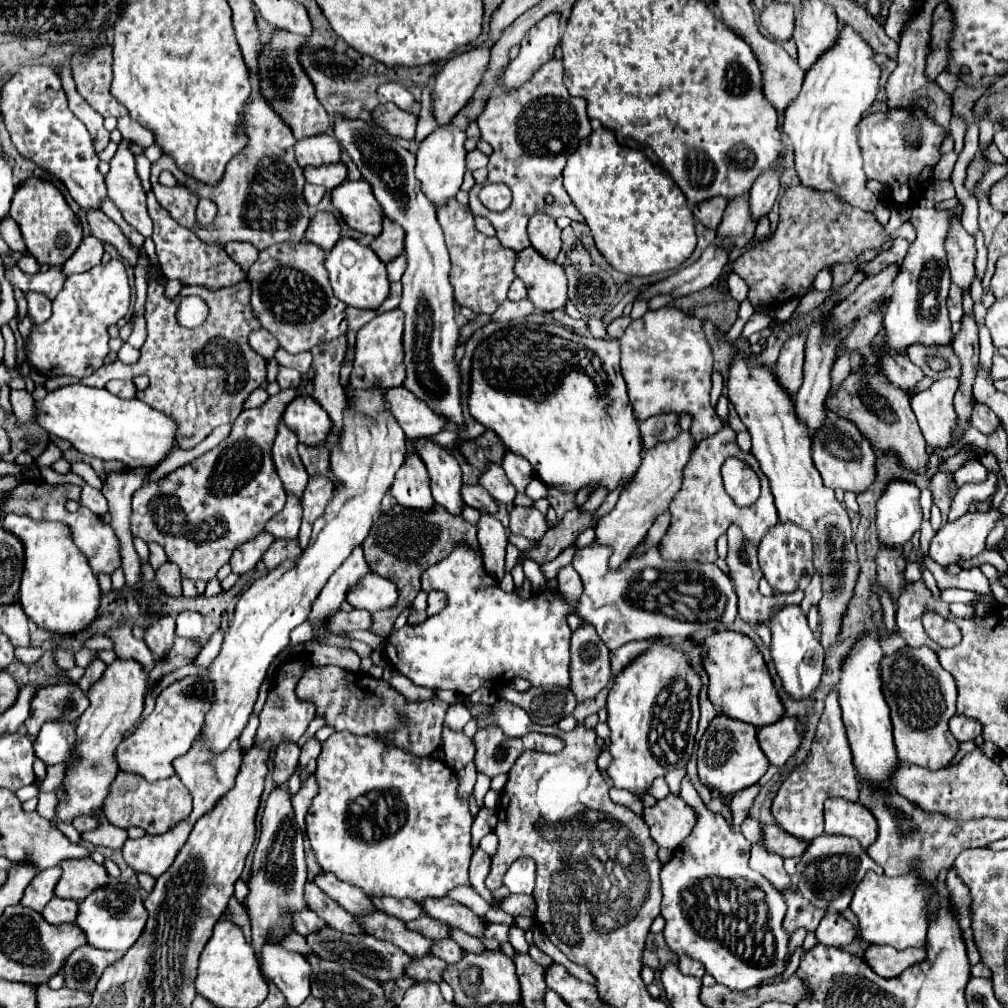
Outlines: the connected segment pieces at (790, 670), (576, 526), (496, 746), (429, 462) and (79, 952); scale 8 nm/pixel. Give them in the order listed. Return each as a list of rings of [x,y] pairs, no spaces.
[[[783,605],[777,613],[773,613],[773,617],[769,617],[767,625],[771,629],[771,655],[785,691],[793,699],[811,697],[823,675],[825,651],[819,639],[809,629],[807,615],[801,611],[799,605]]]
[[[569,509],[563,515],[563,519],[557,523],[557,527],[549,529],[543,535],[541,547],[525,555],[533,557],[537,563],[553,561],[563,549],[567,549],[579,537],[579,533],[583,533],[589,527],[595,527],[595,513],[583,513],[579,509]]]
[[[487,725],[485,729],[479,729],[475,735],[477,745],[477,771],[495,777],[501,773],[509,773],[517,757],[525,751],[523,739],[509,739],[501,733],[501,727]]]
[[[411,439],[413,451],[421,457],[429,471],[431,491],[437,505],[445,507],[453,515],[461,515],[465,507],[461,499],[461,469],[451,451],[431,439]]]
[[[91,945],[79,947],[63,965],[65,985],[69,989],[81,989],[81,991],[93,993],[101,973],[113,961],[119,961],[121,957],[123,957],[123,953],[117,953],[117,951],[103,951],[103,949],[95,949]]]

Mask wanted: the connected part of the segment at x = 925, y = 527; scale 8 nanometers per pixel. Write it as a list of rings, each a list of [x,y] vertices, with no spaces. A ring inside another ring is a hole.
[[[923,519],[923,523],[921,523],[921,553],[923,553],[923,557],[927,557],[927,549],[929,549],[927,545],[931,543],[933,535],[935,535],[935,529],[931,527],[929,519]]]

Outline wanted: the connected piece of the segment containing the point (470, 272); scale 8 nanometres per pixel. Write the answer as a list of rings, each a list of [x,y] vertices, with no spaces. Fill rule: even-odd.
[[[455,199],[449,201],[449,205],[441,205],[441,209],[437,209],[437,219],[451,255],[449,279],[455,291],[455,301],[469,307],[473,313],[495,313],[499,303],[507,299],[507,289],[515,279],[513,265],[517,251],[505,249],[497,237],[485,237],[479,233],[475,229],[469,205],[461,205]]]

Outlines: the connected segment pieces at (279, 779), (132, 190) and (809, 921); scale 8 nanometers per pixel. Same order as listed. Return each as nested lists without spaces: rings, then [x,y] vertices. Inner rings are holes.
[[[283,741],[275,749],[275,767],[273,767],[273,781],[275,785],[283,785],[289,781],[297,767],[297,757],[299,757],[299,745],[295,741]]]
[[[123,139],[115,157],[111,159],[111,169],[105,175],[107,195],[115,201],[123,219],[135,227],[143,237],[151,237],[153,223],[145,205],[145,191],[135,169],[135,155],[131,151],[131,141]]]
[[[789,887],[783,893],[783,899],[787,903],[787,915],[785,915],[785,929],[787,931],[795,931],[799,927],[807,927],[809,931],[815,931],[819,921],[823,919],[825,911],[817,909],[813,903],[805,901],[805,897],[801,897],[801,893],[797,893],[797,887]]]

